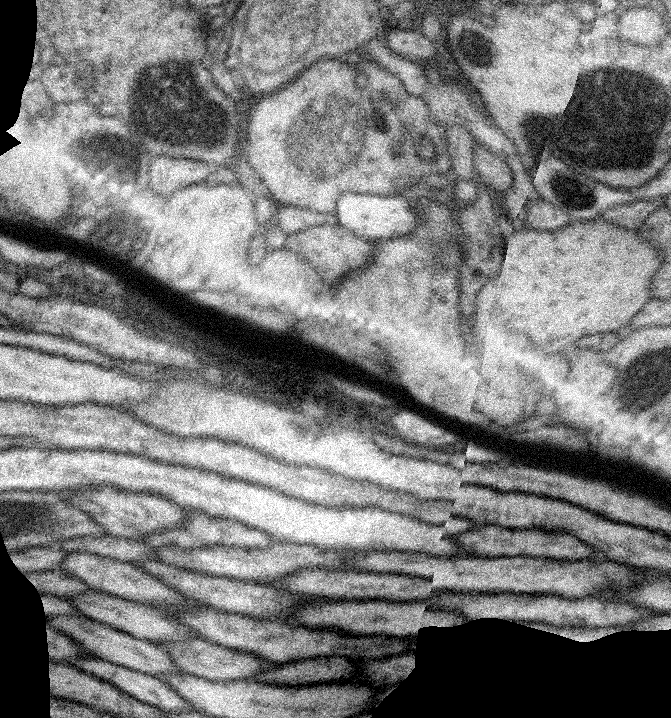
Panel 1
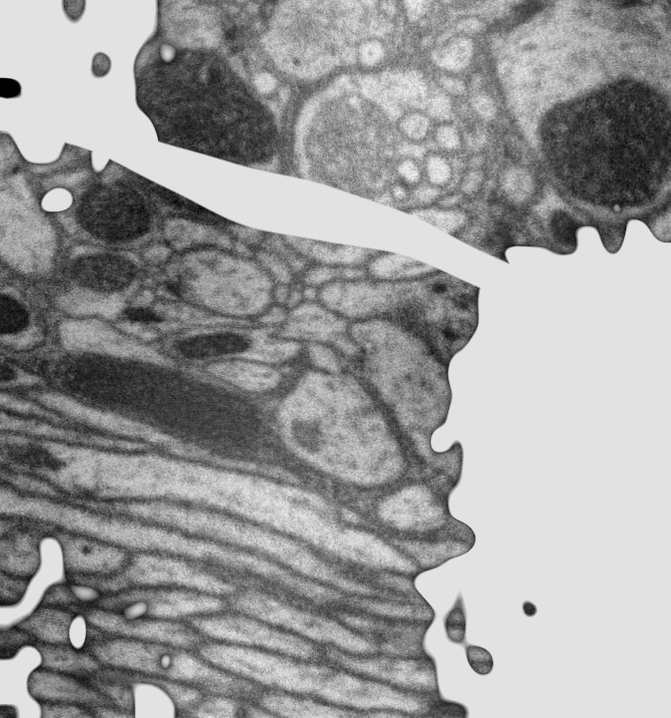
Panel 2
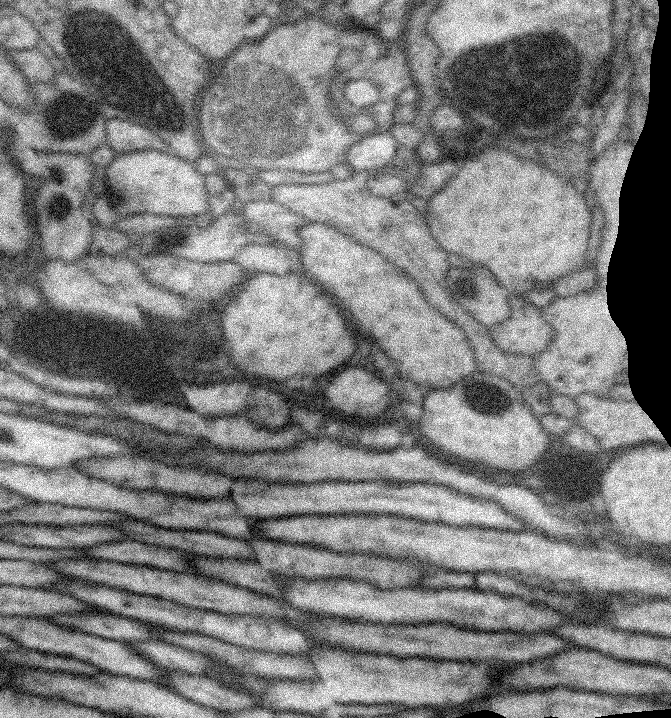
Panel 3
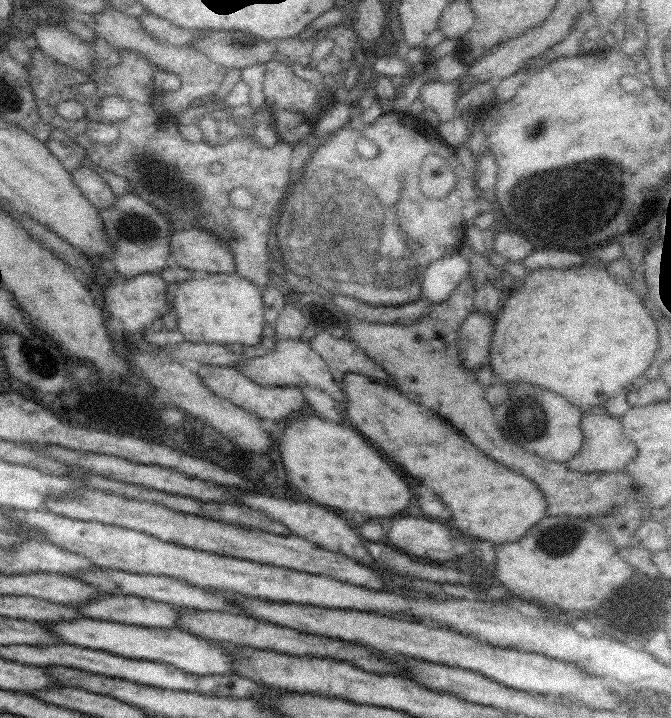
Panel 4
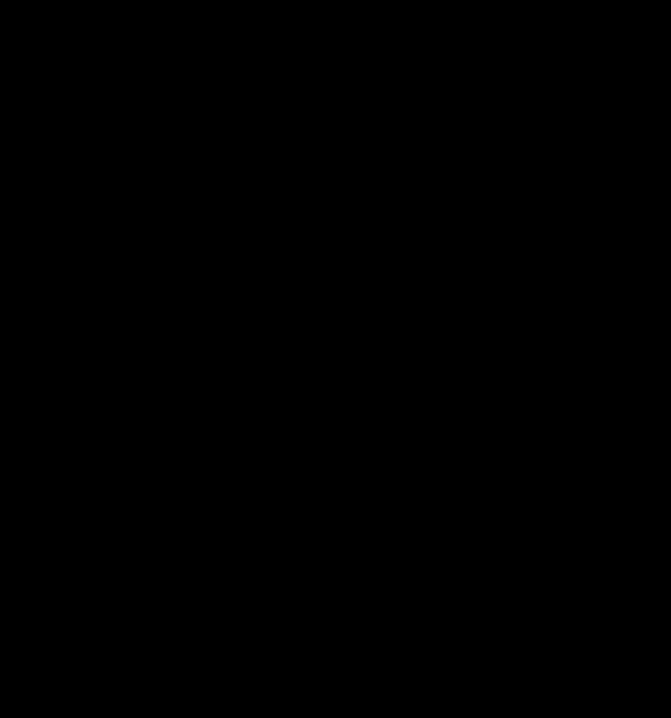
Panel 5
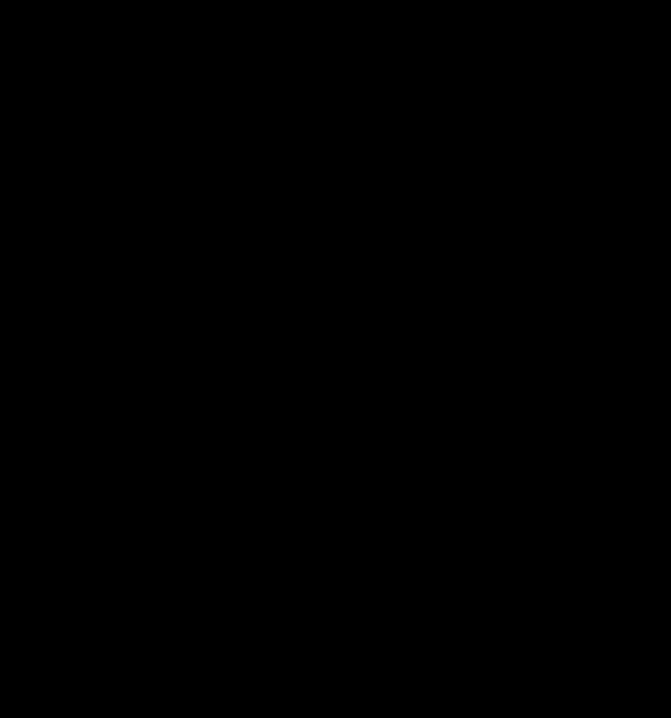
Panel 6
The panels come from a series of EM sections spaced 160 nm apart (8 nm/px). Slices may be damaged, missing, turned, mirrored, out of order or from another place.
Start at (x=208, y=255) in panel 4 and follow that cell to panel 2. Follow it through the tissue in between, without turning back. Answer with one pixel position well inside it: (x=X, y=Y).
(x=182, y=233)

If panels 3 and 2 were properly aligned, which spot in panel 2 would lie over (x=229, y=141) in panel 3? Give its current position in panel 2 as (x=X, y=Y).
(x=331, y=179)

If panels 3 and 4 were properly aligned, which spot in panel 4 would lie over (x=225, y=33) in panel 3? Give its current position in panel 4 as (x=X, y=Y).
(x=298, y=136)

